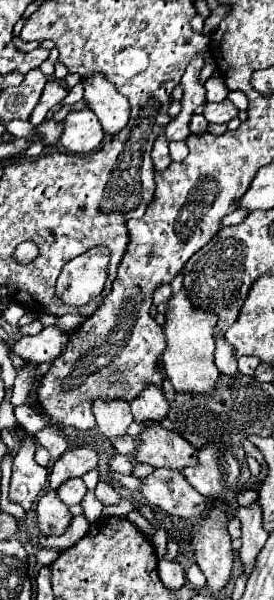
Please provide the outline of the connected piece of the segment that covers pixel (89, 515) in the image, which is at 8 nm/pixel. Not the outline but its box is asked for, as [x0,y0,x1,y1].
[80,490,104,522]

